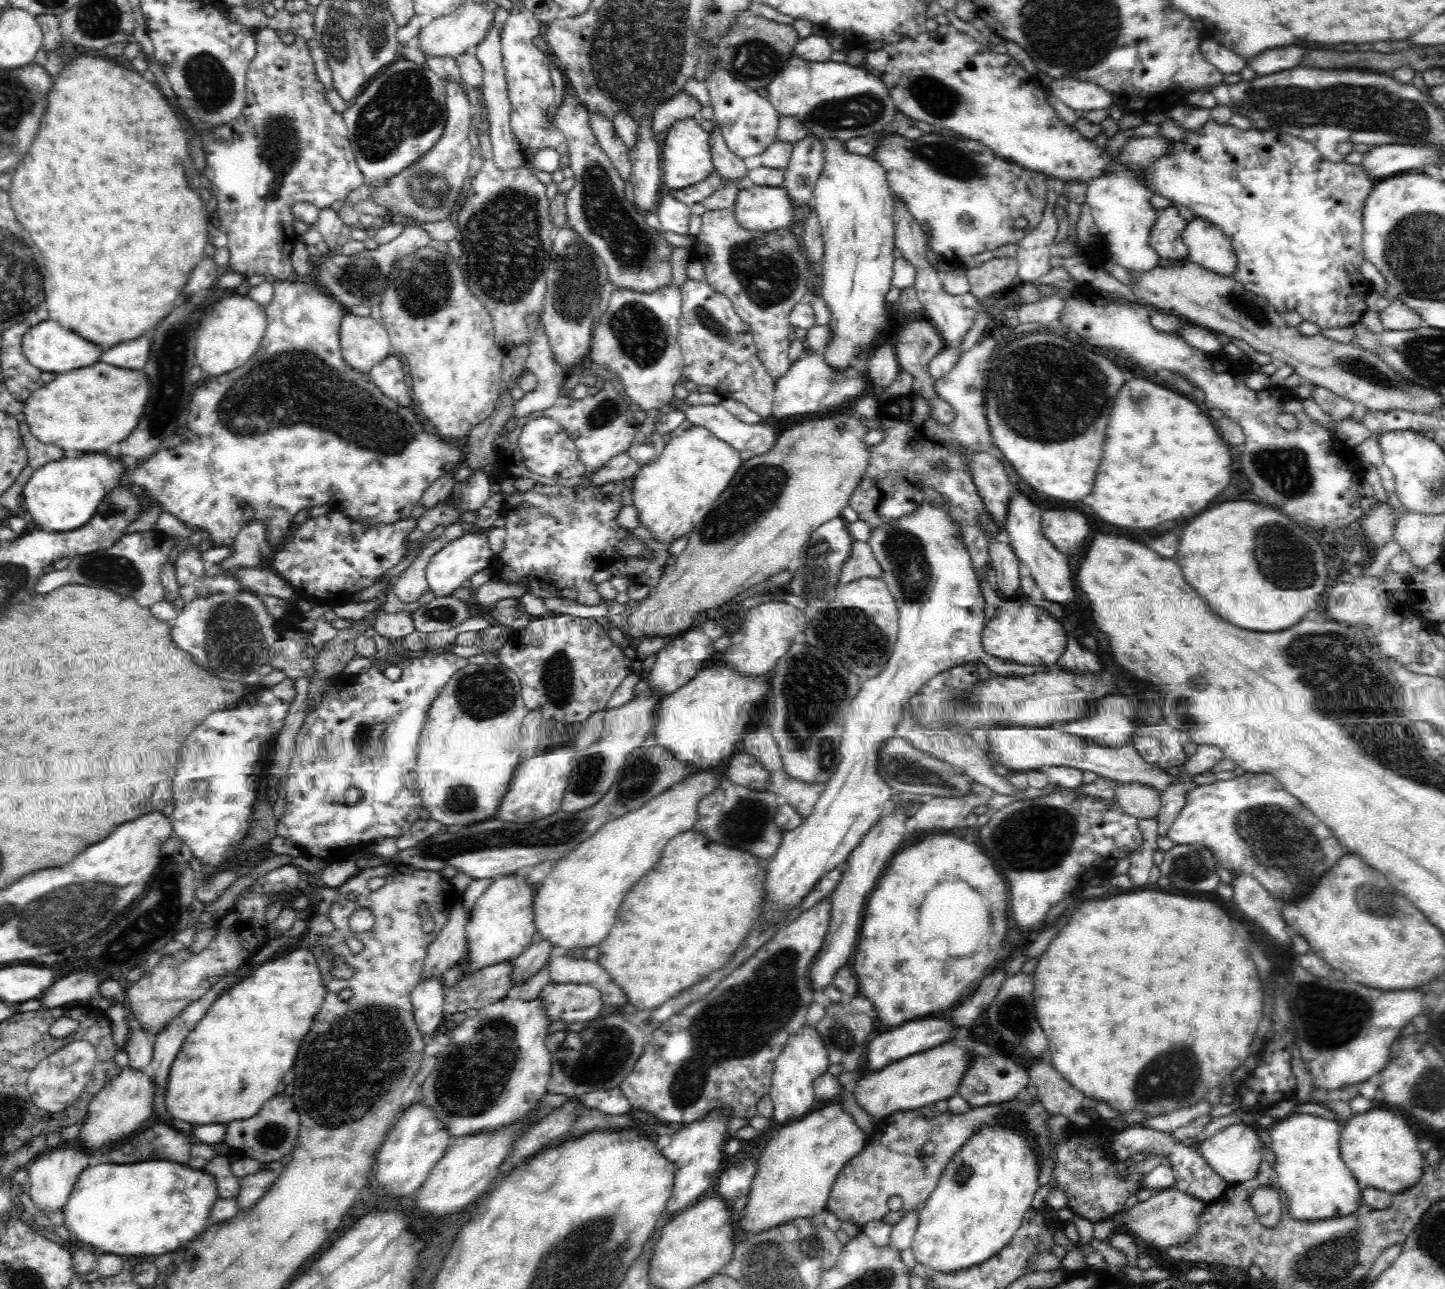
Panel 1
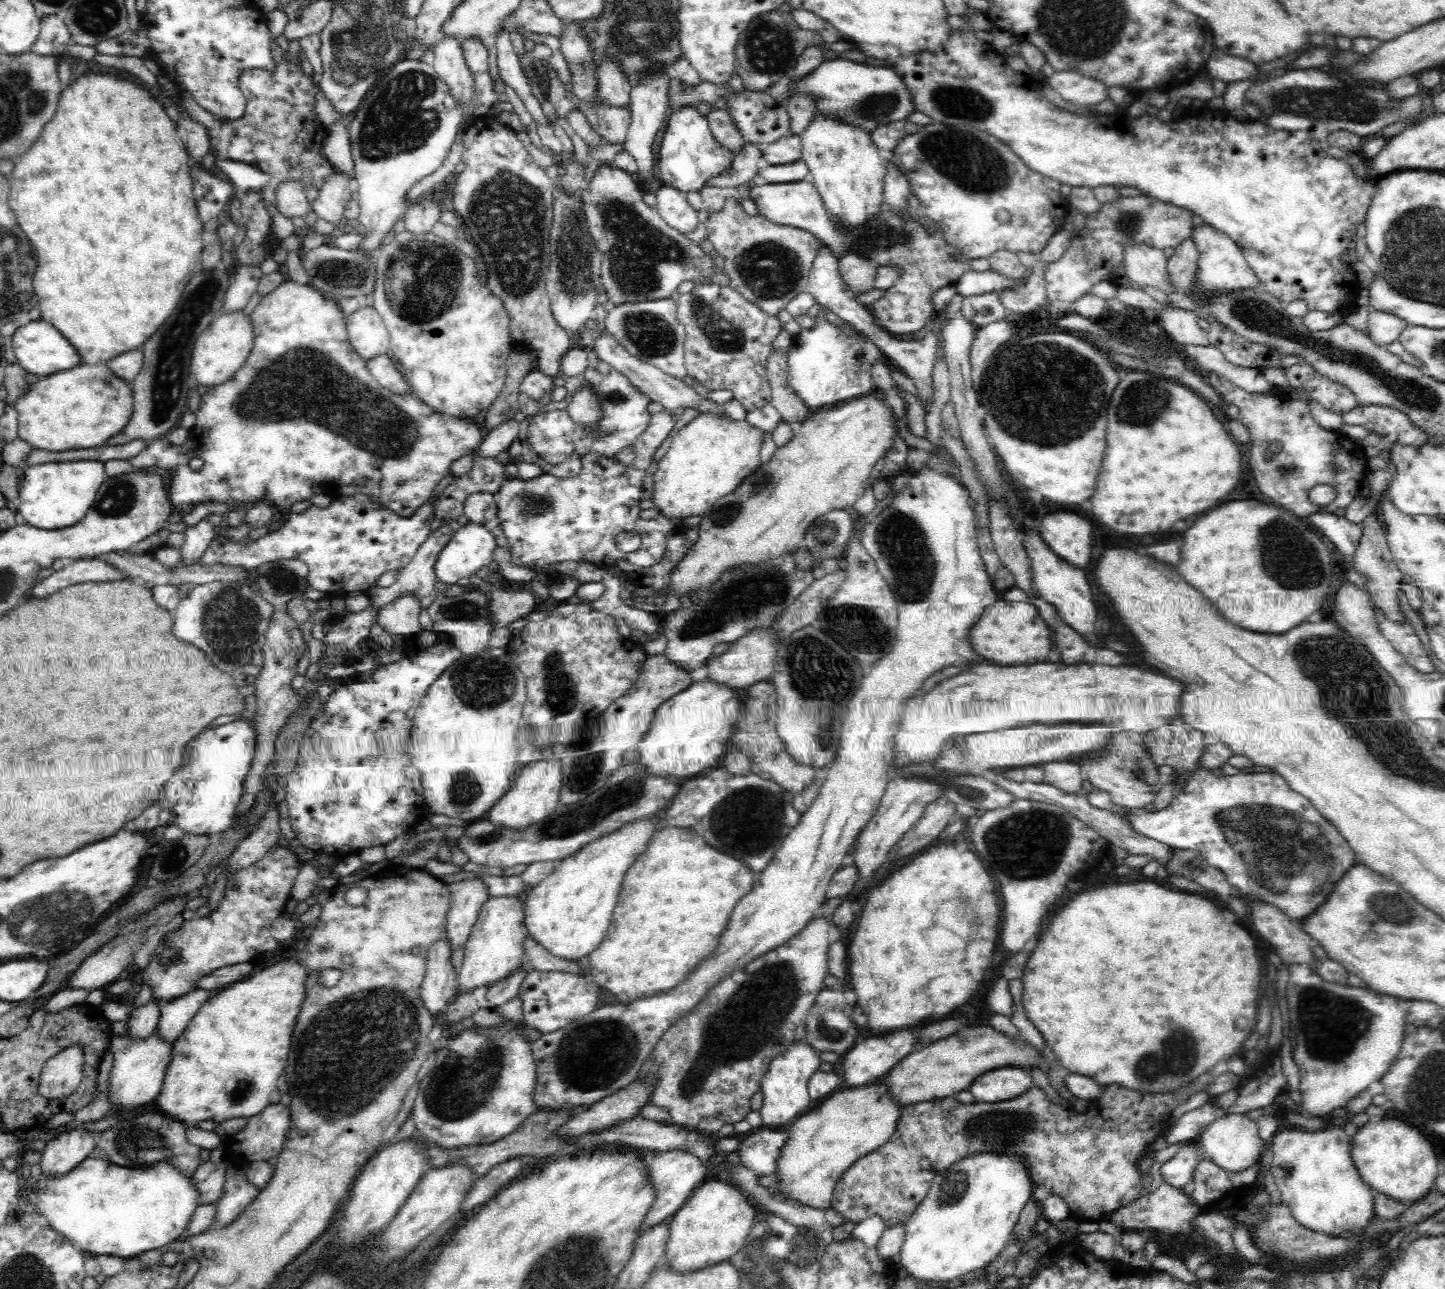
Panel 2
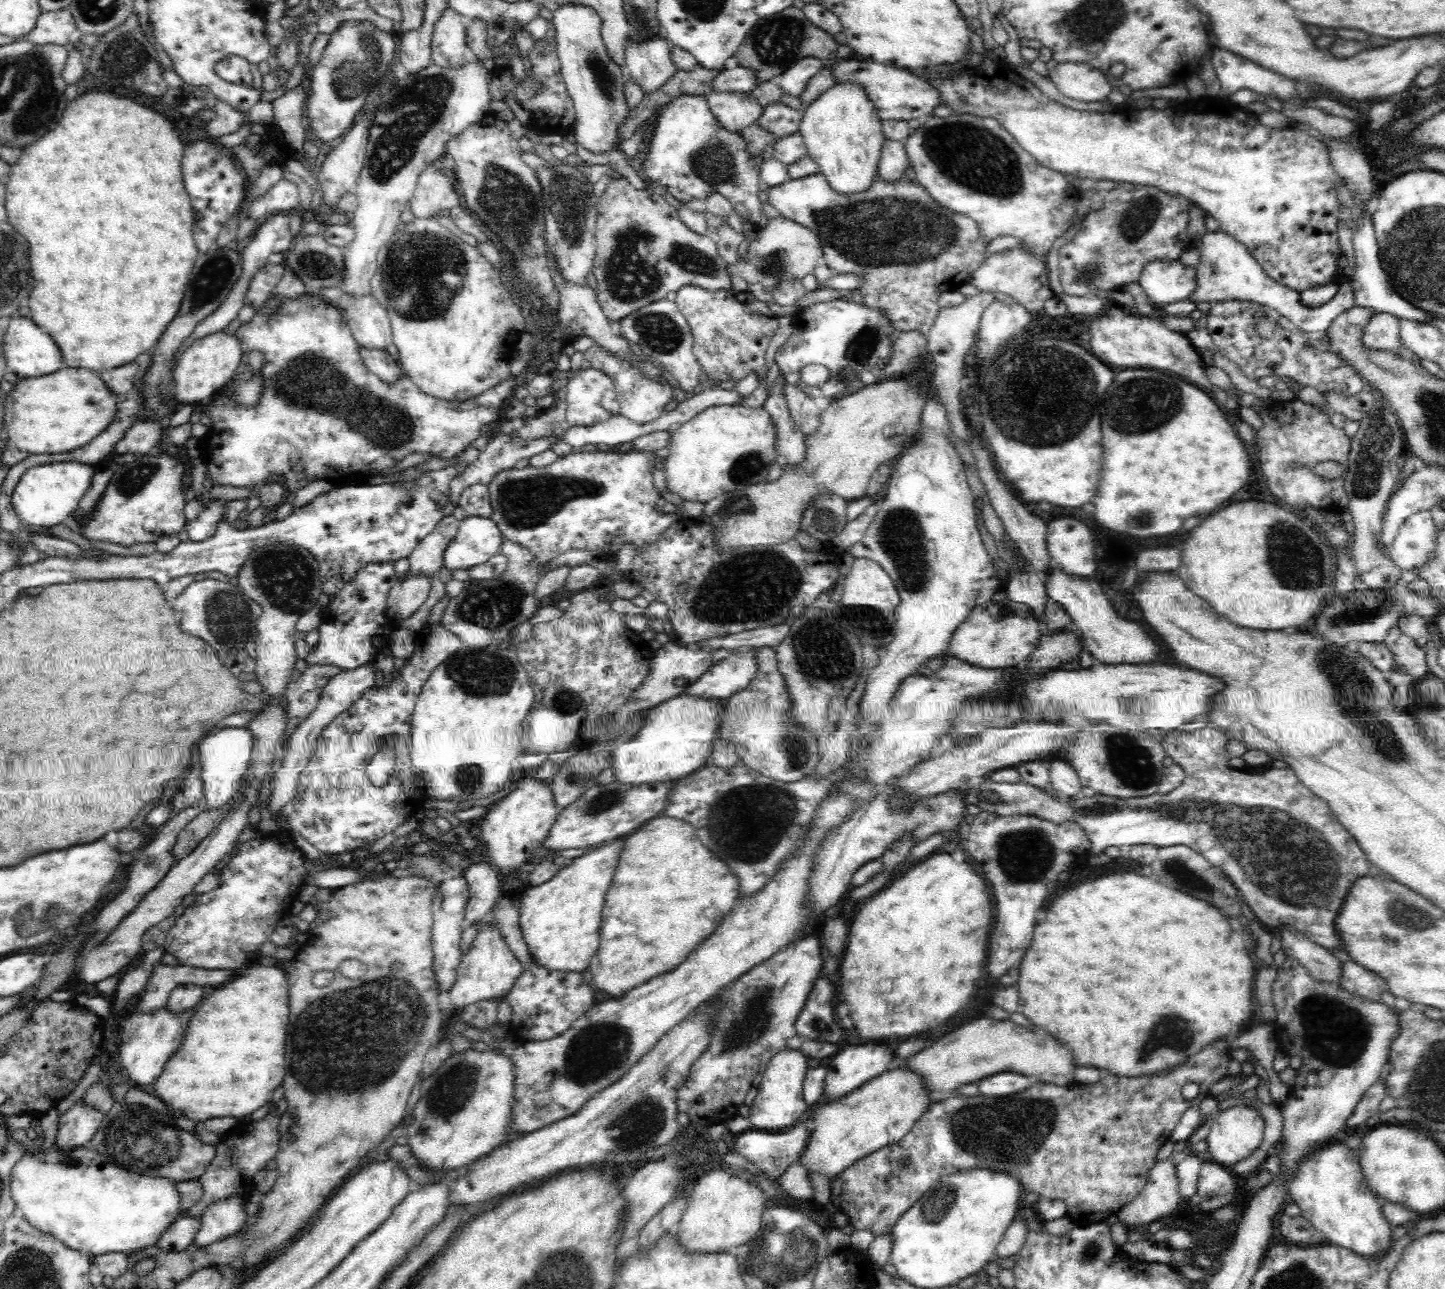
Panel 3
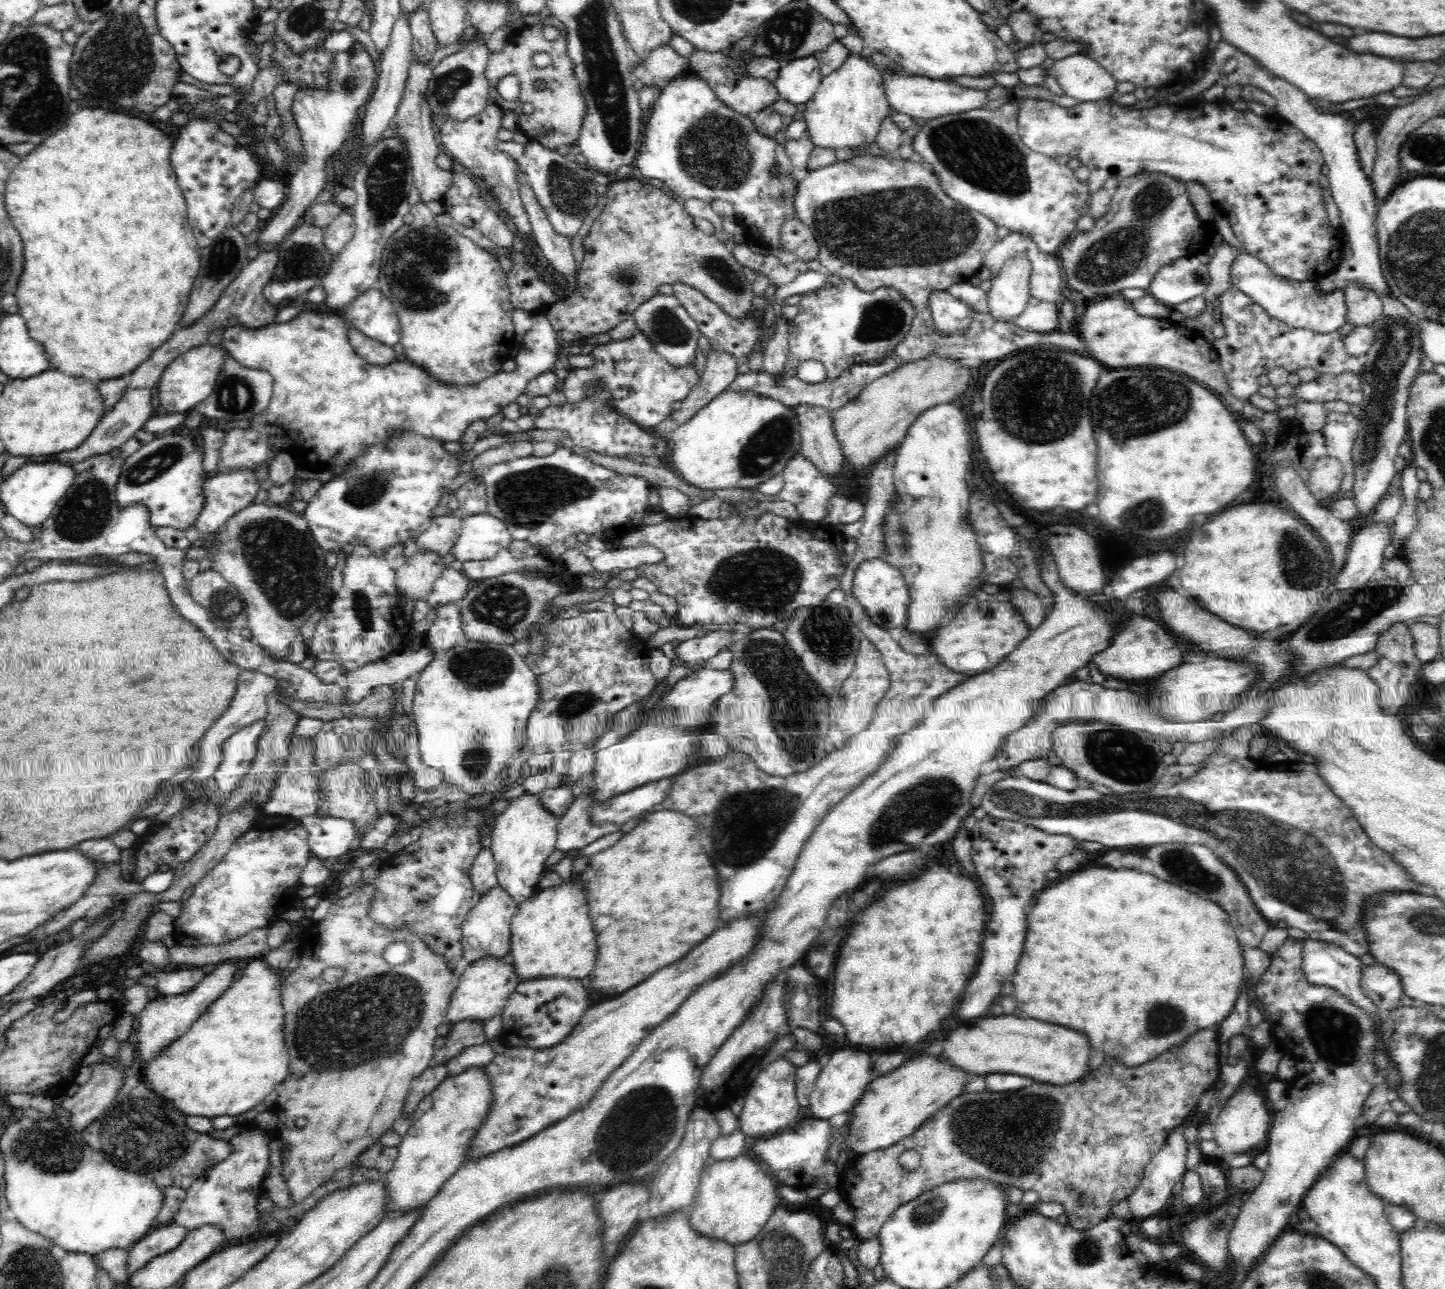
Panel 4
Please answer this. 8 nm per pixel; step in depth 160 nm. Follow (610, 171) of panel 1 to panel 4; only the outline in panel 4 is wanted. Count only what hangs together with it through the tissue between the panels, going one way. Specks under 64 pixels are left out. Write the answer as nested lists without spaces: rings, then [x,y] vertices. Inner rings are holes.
[[[623,178],[618,179],[616,182],[608,185],[607,190],[607,203],[604,208],[602,208],[600,215],[593,222],[591,229],[588,232],[588,236],[584,238],[582,246],[584,247],[584,261],[580,267],[577,268],[577,285],[578,291],[574,291],[572,296],[564,300],[562,303],[554,303],[550,308],[544,313],[551,326],[558,334],[559,341],[568,346],[573,340],[578,340],[579,338],[586,338],[593,336],[594,334],[606,333],[609,330],[615,328],[621,322],[626,320],[632,320],[634,312],[644,305],[652,296],[659,294],[658,289],[664,284],[674,285],[675,283],[683,283],[684,285],[694,288],[699,292],[702,292],[704,296],[708,297],[711,303],[715,303],[720,310],[724,310],[729,316],[736,318],[737,320],[744,320],[746,314],[753,314],[755,316],[755,322],[763,322],[765,317],[765,310],[768,306],[774,306],[774,299],[770,297],[765,299],[763,296],[755,297],[753,293],[753,284],[750,284],[744,275],[744,267],[740,266],[739,262],[734,259],[734,256],[730,252],[730,248],[715,235],[705,235],[701,230],[698,230],[693,223],[693,216],[688,213],[685,208],[674,200],[673,197],[666,193],[663,189],[658,189],[649,182],[644,180],[639,180],[638,178]]]

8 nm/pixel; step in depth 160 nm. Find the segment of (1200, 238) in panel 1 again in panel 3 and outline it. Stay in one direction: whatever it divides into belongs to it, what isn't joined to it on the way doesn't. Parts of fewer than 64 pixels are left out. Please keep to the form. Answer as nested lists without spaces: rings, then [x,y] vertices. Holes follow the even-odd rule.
[[[1207,231],[1202,238],[1200,249],[1200,264],[1196,266],[1196,288],[1188,295],[1192,303],[1216,303],[1238,300],[1264,305],[1269,310],[1278,312],[1282,318],[1288,319],[1293,326],[1303,332],[1324,334],[1342,312],[1351,310],[1355,305],[1354,291],[1348,279],[1341,282],[1332,300],[1318,306],[1308,308],[1300,303],[1299,292],[1282,286],[1268,277],[1259,262],[1248,253],[1242,243],[1237,242],[1232,235],[1223,231]]]

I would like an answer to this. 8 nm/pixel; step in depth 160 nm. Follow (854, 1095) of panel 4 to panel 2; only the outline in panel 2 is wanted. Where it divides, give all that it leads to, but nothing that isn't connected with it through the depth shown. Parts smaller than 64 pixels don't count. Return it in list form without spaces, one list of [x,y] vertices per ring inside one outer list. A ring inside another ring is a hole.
[[[898,1030],[894,1034],[866,1038],[862,1044],[852,1046],[852,1050],[842,1056],[842,1069],[839,1076],[842,1078],[843,1089],[862,1087],[883,1079],[893,1066],[917,1048],[919,1048],[917,1037],[912,1036],[910,1030]]]

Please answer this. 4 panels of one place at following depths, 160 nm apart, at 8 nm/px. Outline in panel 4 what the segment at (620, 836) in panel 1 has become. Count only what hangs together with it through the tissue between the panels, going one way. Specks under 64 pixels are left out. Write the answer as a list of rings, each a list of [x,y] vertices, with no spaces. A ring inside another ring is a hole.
[[[570,879],[558,886],[536,890],[526,901],[521,902],[510,924],[510,951],[507,959],[514,965],[519,981],[531,978],[560,977],[584,978],[592,972],[596,962],[596,940],[590,922],[590,914],[584,896],[584,883]]]

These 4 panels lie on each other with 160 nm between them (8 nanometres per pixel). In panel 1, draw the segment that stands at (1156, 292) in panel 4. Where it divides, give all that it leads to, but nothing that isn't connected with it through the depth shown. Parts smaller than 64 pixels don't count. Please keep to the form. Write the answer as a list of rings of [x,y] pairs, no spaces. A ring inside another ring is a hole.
[[[1160,133],[1130,138],[1120,149],[1116,165],[1112,165],[1106,170],[1106,174],[1087,184],[1086,203],[1090,206],[1100,234],[1108,242],[1110,258],[1130,273],[1144,274],[1158,267],[1160,255],[1152,249],[1149,237],[1152,227],[1158,221],[1159,210],[1150,203],[1153,192],[1148,189],[1144,176],[1150,170],[1150,164],[1156,162],[1156,158],[1168,154],[1171,141],[1173,140],[1166,139]]]

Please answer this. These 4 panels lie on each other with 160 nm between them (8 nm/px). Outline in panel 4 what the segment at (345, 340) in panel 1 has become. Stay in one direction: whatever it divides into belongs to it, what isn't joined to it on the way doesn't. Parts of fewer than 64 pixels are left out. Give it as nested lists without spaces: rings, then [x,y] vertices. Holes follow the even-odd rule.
[[[376,286],[357,296],[342,308],[340,314],[346,315],[349,324],[372,340],[391,347],[399,342],[398,315]]]

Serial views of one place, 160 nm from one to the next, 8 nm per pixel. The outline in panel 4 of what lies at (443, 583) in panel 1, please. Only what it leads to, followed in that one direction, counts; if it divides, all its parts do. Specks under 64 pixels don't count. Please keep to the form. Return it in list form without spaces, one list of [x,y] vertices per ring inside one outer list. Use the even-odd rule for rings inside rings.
[[[474,511],[472,516],[462,518],[461,532],[451,553],[458,562],[486,560],[512,542],[510,532],[498,518],[486,511]]]

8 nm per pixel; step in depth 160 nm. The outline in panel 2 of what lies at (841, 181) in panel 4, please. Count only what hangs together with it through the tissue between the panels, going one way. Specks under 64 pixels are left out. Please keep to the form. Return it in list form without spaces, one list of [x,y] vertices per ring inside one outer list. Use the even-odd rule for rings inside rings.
[[[811,179],[784,184],[757,184],[750,189],[749,199],[756,204],[757,214],[761,214],[766,220],[775,222],[780,226],[794,226],[800,230],[812,233],[816,239],[827,246],[838,260],[846,252],[855,250],[858,255],[868,258],[877,267],[890,266],[891,268],[897,268],[901,272],[901,278],[897,279],[896,285],[886,290],[886,293],[880,300],[866,306],[871,315],[878,319],[877,323],[881,328],[886,330],[891,336],[896,334],[914,334],[918,330],[922,330],[928,320],[937,316],[934,307],[932,307],[932,301],[930,301],[931,294],[934,294],[936,290],[940,290],[943,286],[956,286],[957,281],[972,268],[970,261],[960,262],[954,259],[954,255],[958,251],[944,241],[940,228],[935,234],[929,235],[920,223],[914,221],[909,216],[906,208],[896,211],[884,204],[880,206],[880,212],[876,214],[875,218],[868,220],[866,224],[841,228],[841,226],[838,227],[835,216],[827,213]]]

